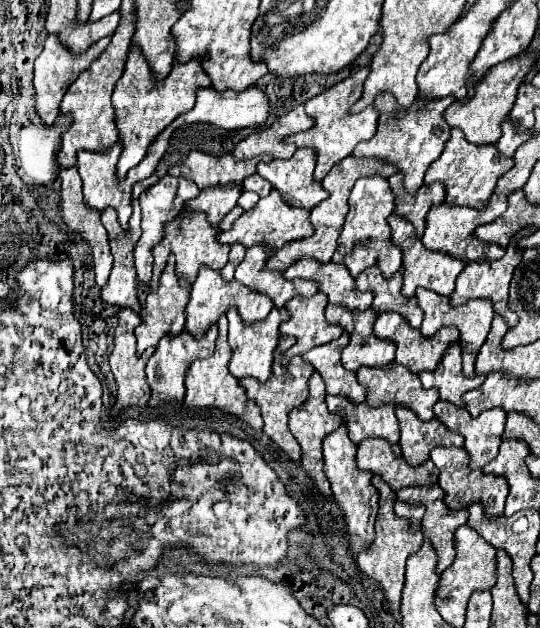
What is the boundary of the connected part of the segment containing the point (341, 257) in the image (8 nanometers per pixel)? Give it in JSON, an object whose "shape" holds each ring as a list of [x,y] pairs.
{"shape":[[[382,176],[358,178],[350,192],[348,204],[350,210],[340,232],[338,250],[332,256],[332,262],[344,264],[354,278],[370,266],[380,266],[384,276],[390,278],[402,266],[402,248],[394,248],[394,244],[390,244],[390,226],[386,218],[394,212],[394,194],[390,192],[388,180]]]}

